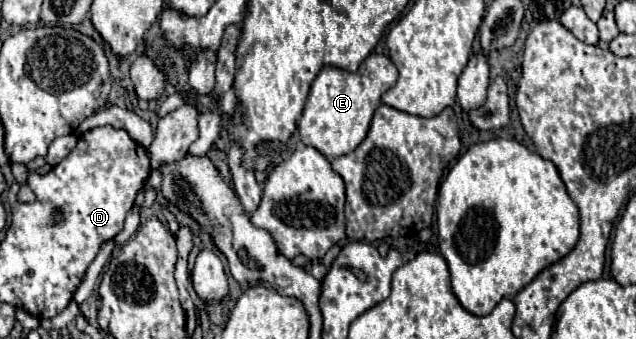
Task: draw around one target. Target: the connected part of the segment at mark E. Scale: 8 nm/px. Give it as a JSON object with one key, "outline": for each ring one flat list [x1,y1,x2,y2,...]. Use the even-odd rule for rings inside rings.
{"outline":[[372,53,362,61,356,73,348,73,336,67,324,67,310,87,310,95,298,121,300,139,304,145,316,147,324,157,334,159,352,153,366,137,374,111,380,107,380,97,398,79,398,69,386,55]]}

